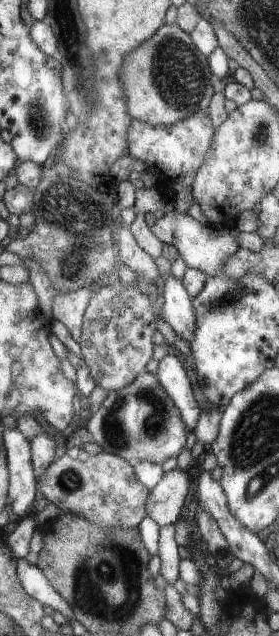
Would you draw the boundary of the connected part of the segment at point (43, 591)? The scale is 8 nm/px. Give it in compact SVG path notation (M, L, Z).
M17 558L16 575L22 589L32 599L59 611L66 619L74 618L69 603L48 583L36 564L28 563L25 558Z

